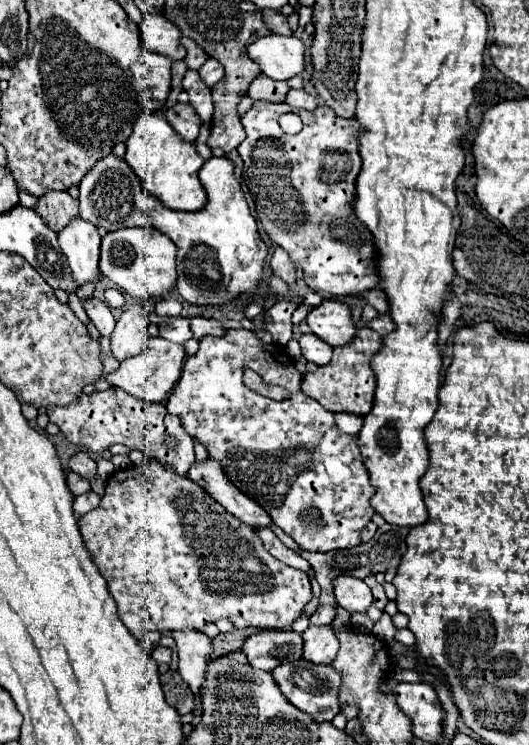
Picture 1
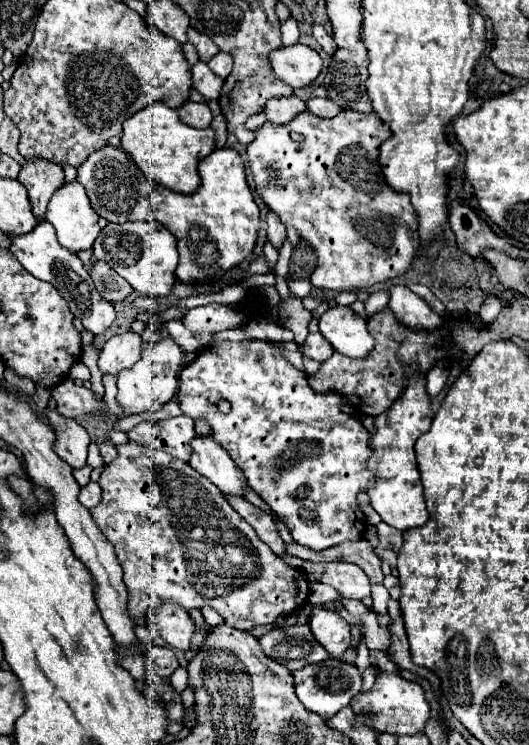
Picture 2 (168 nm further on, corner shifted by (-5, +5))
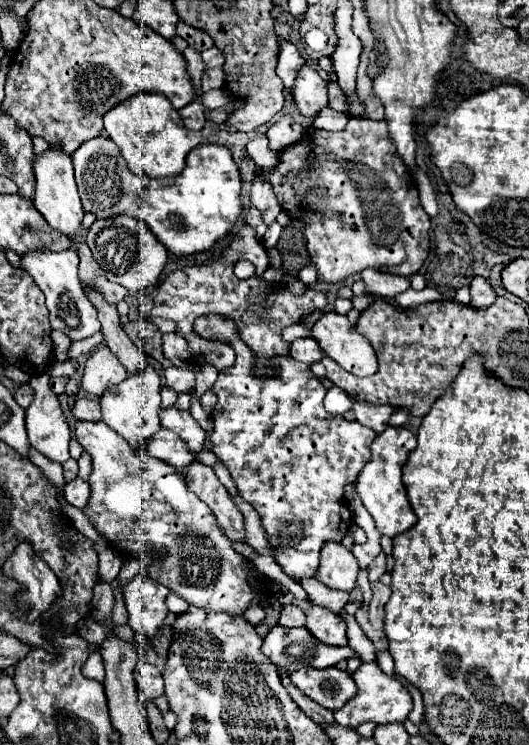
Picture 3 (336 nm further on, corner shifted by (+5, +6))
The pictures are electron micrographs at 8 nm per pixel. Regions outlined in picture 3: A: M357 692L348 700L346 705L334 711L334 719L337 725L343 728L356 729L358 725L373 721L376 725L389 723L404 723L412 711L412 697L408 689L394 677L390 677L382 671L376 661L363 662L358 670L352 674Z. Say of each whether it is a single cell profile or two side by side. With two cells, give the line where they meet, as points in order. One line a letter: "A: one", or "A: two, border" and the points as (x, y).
A: one

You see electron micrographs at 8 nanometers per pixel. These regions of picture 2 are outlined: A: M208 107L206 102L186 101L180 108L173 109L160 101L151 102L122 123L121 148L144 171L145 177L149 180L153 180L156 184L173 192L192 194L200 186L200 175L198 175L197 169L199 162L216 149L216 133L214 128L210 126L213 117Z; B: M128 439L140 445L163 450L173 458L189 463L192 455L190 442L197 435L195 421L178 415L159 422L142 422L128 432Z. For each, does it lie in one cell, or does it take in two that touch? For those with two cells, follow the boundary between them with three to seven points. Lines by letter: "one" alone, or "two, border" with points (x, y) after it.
A: two, border (177, 109), (178, 116), (188, 125), (197, 128), (209, 126)
B: one

